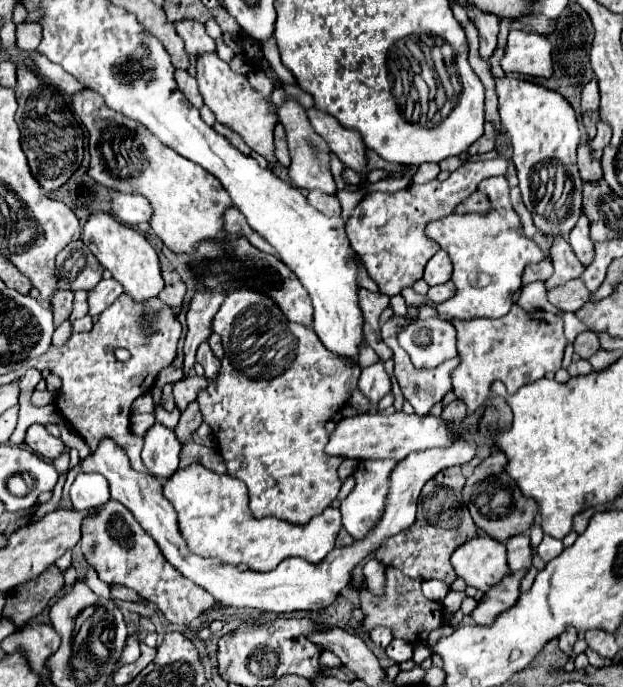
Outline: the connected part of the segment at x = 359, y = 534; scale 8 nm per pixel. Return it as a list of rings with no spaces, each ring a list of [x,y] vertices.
[[[359,462],[355,470],[355,488],[351,494],[341,502],[341,516],[343,516],[343,526],[347,532],[355,538],[361,540],[365,538],[377,524],[377,520],[383,516],[385,504],[387,504],[387,492],[389,492],[389,476],[393,472],[397,462]]]

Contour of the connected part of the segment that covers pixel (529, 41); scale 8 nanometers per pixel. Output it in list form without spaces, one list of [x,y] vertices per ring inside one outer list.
[[[511,30],[501,68],[511,74],[551,78],[551,44],[539,34],[527,34],[527,30]]]

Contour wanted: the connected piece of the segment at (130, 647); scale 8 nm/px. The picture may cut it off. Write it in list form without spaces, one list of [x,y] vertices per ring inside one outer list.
[[[131,634],[127,638],[127,650],[123,650],[123,658],[119,660],[119,666],[127,662],[135,662],[137,658],[139,658],[139,634]]]

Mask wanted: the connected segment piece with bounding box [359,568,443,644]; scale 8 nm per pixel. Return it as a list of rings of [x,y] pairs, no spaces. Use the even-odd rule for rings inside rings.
[[[387,568],[387,588],[383,596],[373,596],[367,588],[359,590],[361,610],[365,612],[363,626],[373,630],[375,626],[387,626],[395,638],[403,638],[411,644],[421,644],[427,640],[427,634],[443,624],[443,604],[427,600],[421,592],[421,582],[407,578],[397,568]]]

